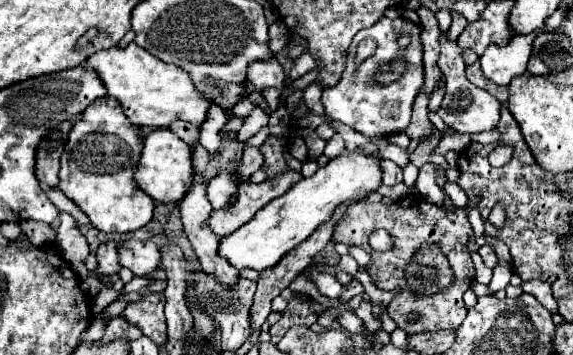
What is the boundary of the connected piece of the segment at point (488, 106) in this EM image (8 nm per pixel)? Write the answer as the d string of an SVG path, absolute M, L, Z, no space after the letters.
M441 34L441 54L439 54L439 68L445 74L445 98L441 102L439 108L439 116L443 118L443 122L455 130L455 132L467 132L467 134L477 134L477 132L485 132L485 130L493 130L501 118L501 102L491 96L489 92L473 86L467 76L465 76L465 64L463 64L463 48L457 42L449 42L445 40L445 36Z

